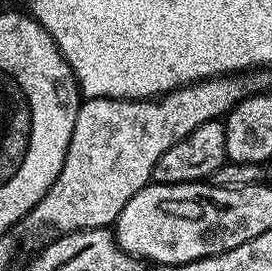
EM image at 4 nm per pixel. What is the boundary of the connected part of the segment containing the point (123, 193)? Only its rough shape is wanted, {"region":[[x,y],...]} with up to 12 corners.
{"region":[[218,75],[85,99],[63,169],[25,216],[112,228],[159,157],[250,91]]}

